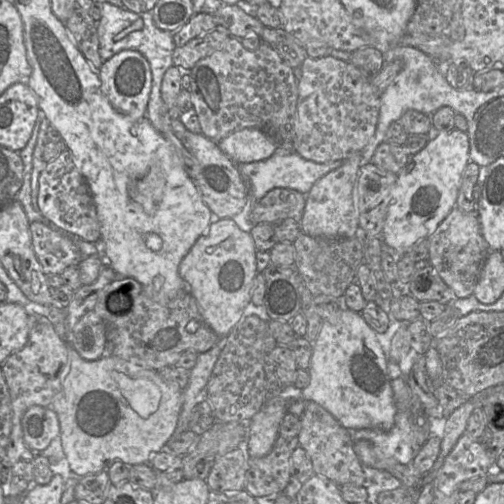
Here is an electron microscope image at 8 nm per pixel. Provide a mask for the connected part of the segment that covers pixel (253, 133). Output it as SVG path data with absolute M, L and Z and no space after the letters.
M246 128L218 142L219 149L234 163L252 163L270 158L277 151L275 141L261 130Z

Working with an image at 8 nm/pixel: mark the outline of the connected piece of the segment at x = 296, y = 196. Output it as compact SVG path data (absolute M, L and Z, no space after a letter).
M274 188L261 200L256 201L251 215L253 225L259 223L273 224L287 218L301 222L306 196L302 193L287 189Z

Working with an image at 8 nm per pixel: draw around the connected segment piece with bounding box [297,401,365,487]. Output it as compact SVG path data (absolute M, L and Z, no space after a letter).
M307 401L300 420L301 429L297 436L298 444L308 454L314 473L328 478L339 487L345 484L364 487L363 465L353 449L353 441L348 430L314 401Z

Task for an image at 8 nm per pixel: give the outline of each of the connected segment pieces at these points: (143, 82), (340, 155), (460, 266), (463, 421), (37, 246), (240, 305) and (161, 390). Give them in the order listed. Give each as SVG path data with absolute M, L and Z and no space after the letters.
M123 50L105 61L99 70L102 92L112 107L133 120L146 117L152 85L147 59L136 50Z
M308 56L296 71L295 151L304 159L316 163L344 160L361 152L375 134L380 110L380 93L371 79L352 63L332 56Z
M457 206L454 207L435 232L428 237L428 250L429 263L457 298L466 298L474 294L481 270L490 252L482 235L477 214L465 213Z
M470 400L459 406L448 418L444 429L444 435L441 442L441 450L433 470L438 472L445 458L453 449L458 439L466 433L468 419L474 409L480 408L475 406Z
M48 222L29 225L32 248L46 275L60 274L65 268L77 266L83 259L75 239Z
M220 218L209 225L179 264L179 275L195 298L204 322L220 337L230 333L251 302L256 252L250 233L241 230L232 218Z
M65 342L69 367L50 408L58 417L62 448L74 474L80 479L107 471L116 461L129 466L149 463L155 454L166 449L167 443L175 433L183 403L183 390L176 384L161 379L158 371L144 369L113 355L104 355L94 361L84 360L70 342Z

